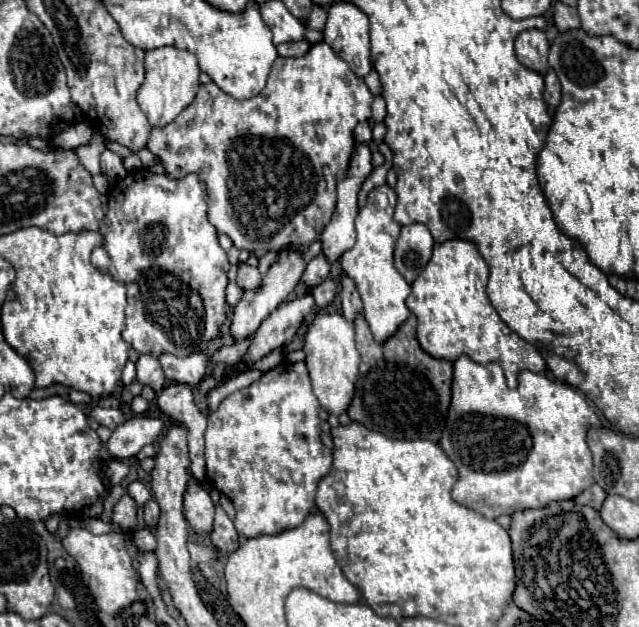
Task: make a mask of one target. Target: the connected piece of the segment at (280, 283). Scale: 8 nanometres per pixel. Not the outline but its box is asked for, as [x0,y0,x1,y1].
[231,246,307,340]

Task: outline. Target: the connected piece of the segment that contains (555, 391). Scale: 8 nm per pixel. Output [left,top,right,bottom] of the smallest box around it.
[439,354,601,518]

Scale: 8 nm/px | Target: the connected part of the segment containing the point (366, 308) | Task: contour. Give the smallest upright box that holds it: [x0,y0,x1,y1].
[341,184,411,342]

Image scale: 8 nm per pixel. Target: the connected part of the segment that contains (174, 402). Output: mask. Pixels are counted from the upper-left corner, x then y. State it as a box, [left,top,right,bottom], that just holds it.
[157,384,207,480]

